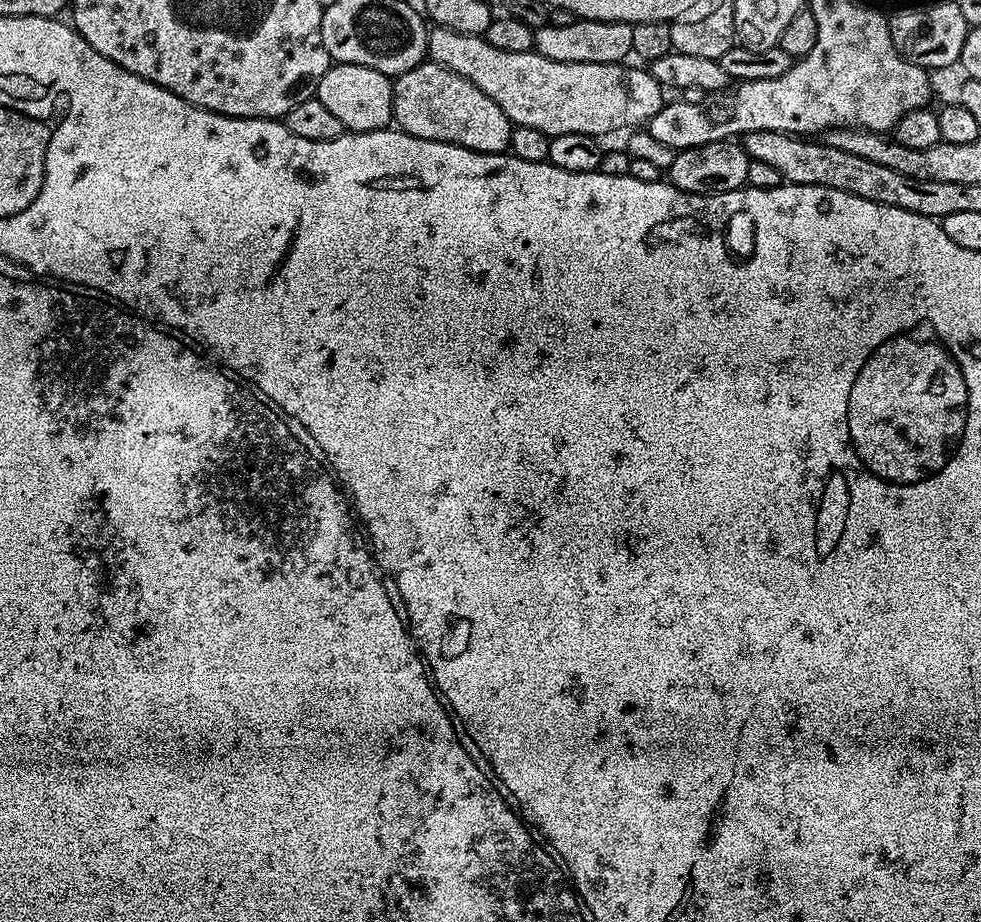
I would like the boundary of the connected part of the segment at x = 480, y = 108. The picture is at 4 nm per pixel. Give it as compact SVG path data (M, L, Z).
M431 62L414 66L414 70L406 70L392 80L392 118L399 131L409 132L414 138L457 144L471 152L507 153L514 127L506 114L502 114L502 106L486 98L486 94L482 94L482 90L478 90L474 82L466 82L462 74L454 74L454 70L446 70Z

